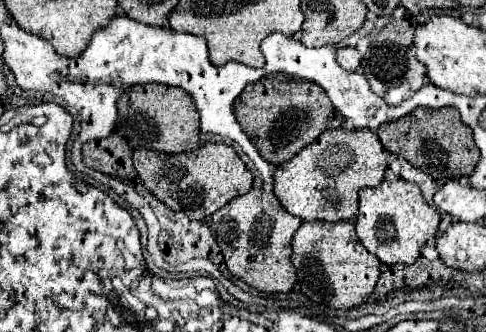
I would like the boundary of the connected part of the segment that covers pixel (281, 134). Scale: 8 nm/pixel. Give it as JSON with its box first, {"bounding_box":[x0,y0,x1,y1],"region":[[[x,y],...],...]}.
{"bounding_box":[234,74,344,162],"region":[[[270,74],[270,76],[264,76],[260,82],[256,82],[252,86],[246,86],[246,90],[236,100],[234,114],[236,114],[242,130],[250,136],[250,140],[256,144],[256,148],[260,148],[260,152],[264,152],[266,146],[270,146],[270,144],[264,142],[264,132],[266,132],[266,138],[274,136],[274,144],[272,146],[276,146],[276,140],[278,140],[278,148],[282,148],[282,160],[286,160],[286,162],[292,156],[296,156],[304,146],[314,142],[324,130],[340,128],[344,124],[342,114],[332,106],[332,102],[328,100],[326,92],[318,84],[312,84],[310,80],[288,78],[286,74]]]}

